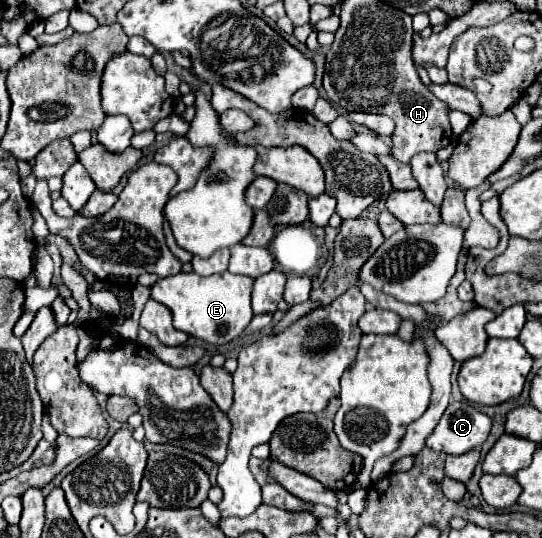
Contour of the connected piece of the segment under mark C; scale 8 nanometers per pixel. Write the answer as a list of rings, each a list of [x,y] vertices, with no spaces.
[[[451,400],[425,446],[445,454],[465,454],[481,446],[491,430],[491,418],[467,402]]]

